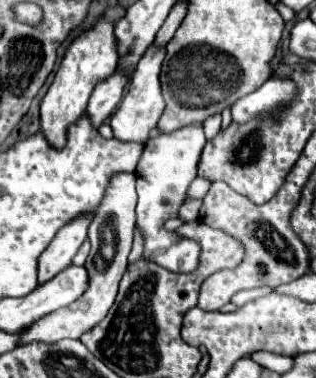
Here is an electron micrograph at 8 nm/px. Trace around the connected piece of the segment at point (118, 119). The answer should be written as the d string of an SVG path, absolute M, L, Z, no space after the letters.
M151 43L147 47L147 51L143 53L141 61L137 63L137 69L131 77L131 85L127 95L123 97L119 109L111 115L109 125L115 133L115 139L121 141L139 141L139 139L147 139L149 131L157 125L163 109L165 109L165 101L161 97L161 81L159 81L159 73L161 73L161 63L165 59L165 45L155 45Z

